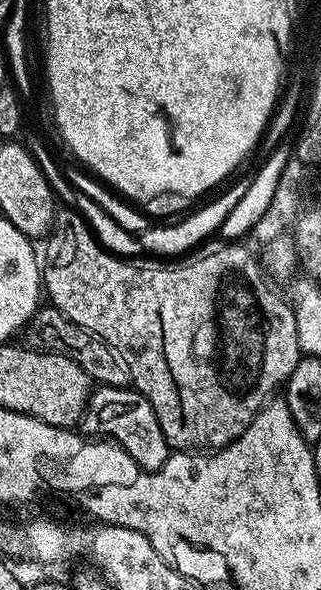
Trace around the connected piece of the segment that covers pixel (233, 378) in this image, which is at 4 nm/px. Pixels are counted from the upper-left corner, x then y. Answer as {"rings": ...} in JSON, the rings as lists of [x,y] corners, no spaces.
{"rings":[[[61,207],[52,222],[52,230],[46,237],[44,252],[42,248],[42,288],[50,299],[51,307],[56,308],[70,322],[82,326],[88,332],[93,332],[99,340],[104,340],[112,347],[113,352],[124,361],[132,375],[131,387],[140,392],[150,402],[154,414],[158,418],[158,426],[162,426],[162,434],[166,438],[169,449],[172,450],[215,450],[225,448],[234,442],[254,422],[260,409],[273,399],[272,392],[283,389],[288,383],[290,374],[294,374],[294,366],[302,358],[298,326],[296,325],[296,310],[275,292],[273,281],[264,270],[263,263],[247,248],[244,242],[225,242],[220,238],[212,238],[200,244],[194,254],[185,255],[175,262],[160,262],[157,268],[139,268],[136,264],[127,264],[116,256],[111,256],[106,249],[100,248],[98,241],[92,237],[90,229],[84,225],[84,220],[76,212]]]}

